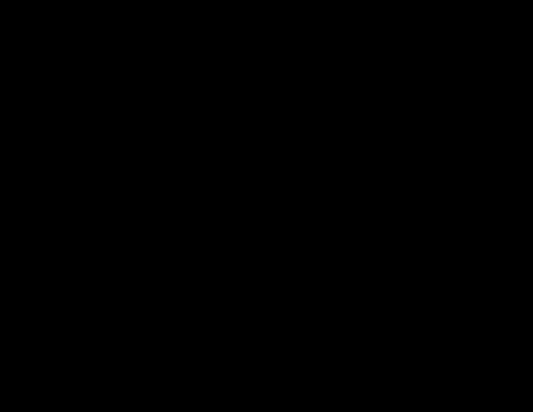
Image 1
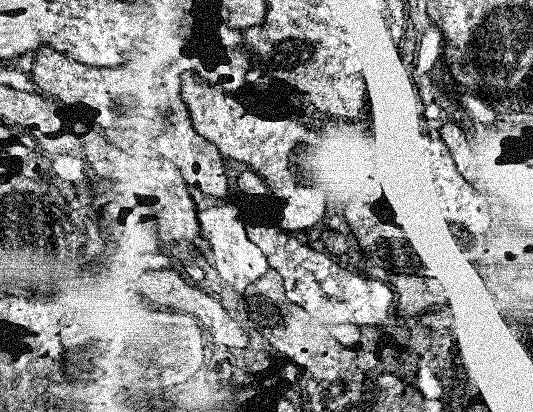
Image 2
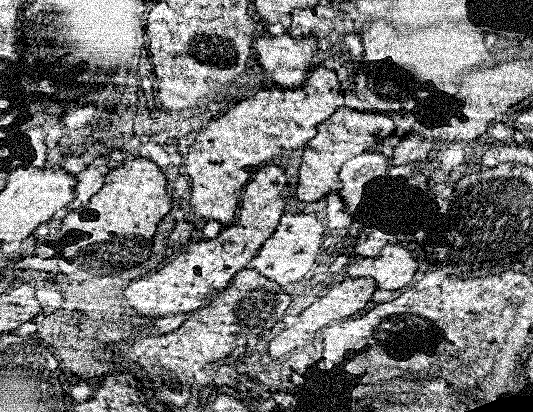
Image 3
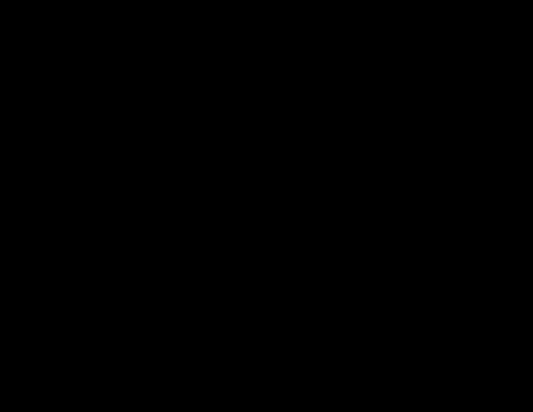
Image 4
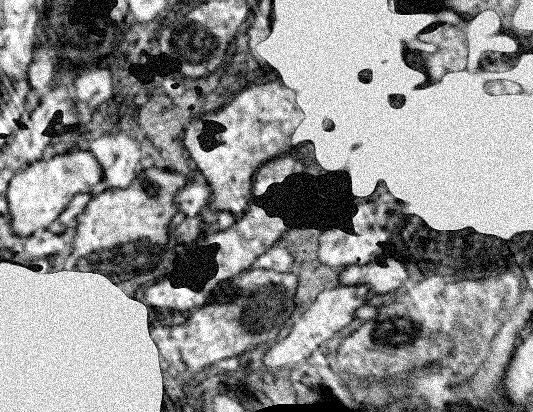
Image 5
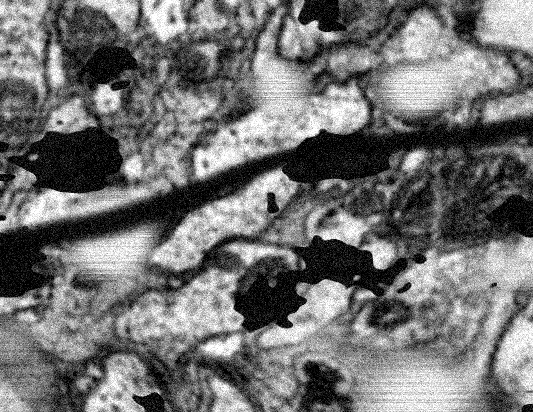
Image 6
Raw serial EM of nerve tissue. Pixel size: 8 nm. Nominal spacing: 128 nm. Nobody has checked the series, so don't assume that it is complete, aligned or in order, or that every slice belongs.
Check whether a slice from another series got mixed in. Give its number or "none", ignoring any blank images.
none

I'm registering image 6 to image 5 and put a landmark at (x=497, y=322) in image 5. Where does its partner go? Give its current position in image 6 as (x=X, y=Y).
(x=491, y=295)

